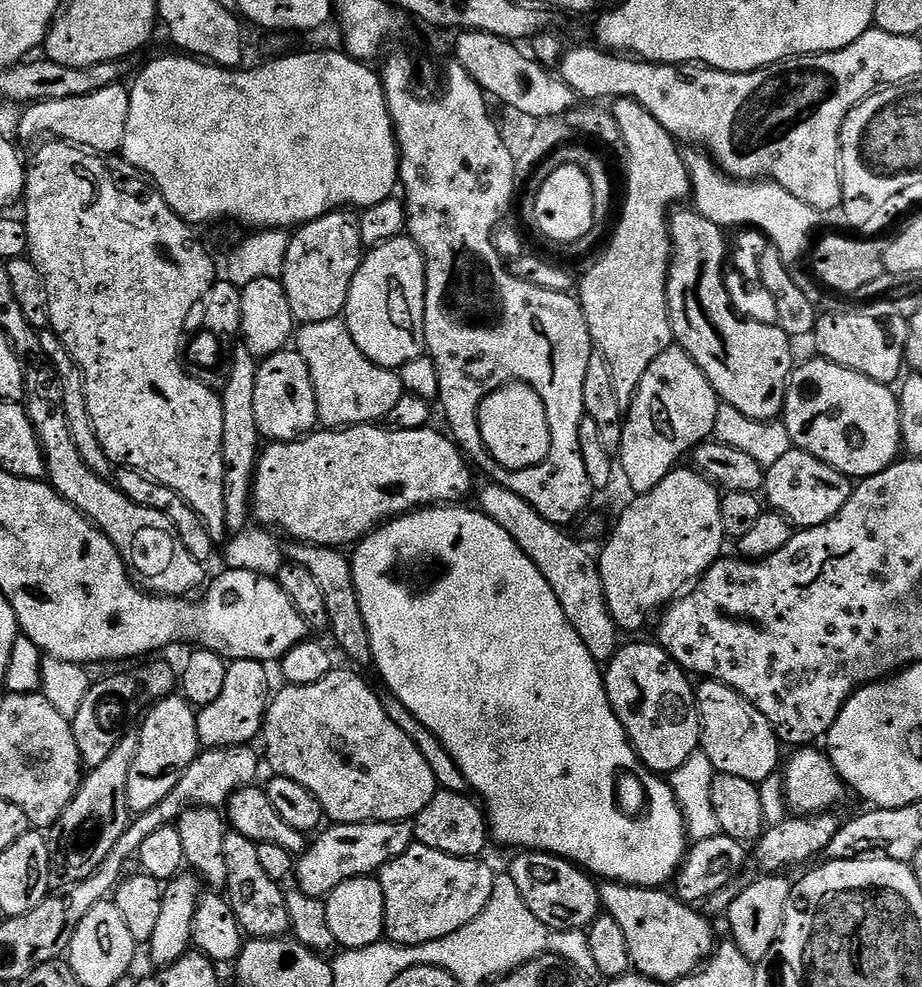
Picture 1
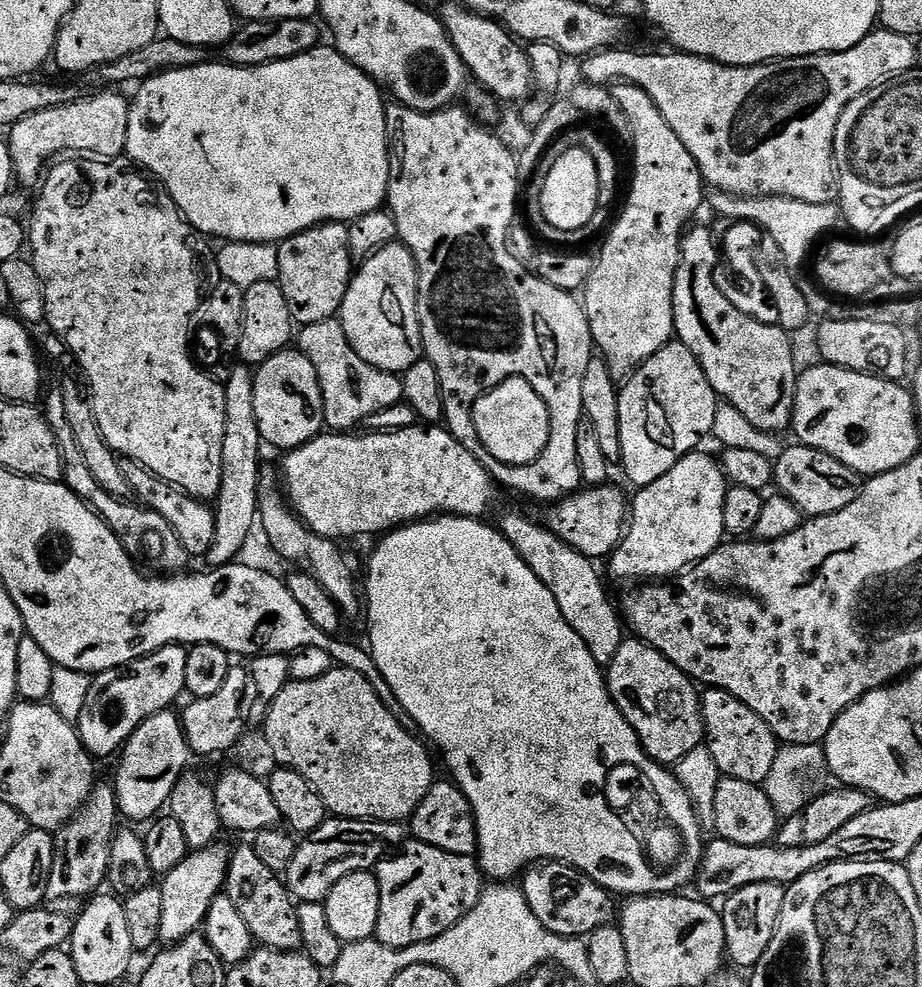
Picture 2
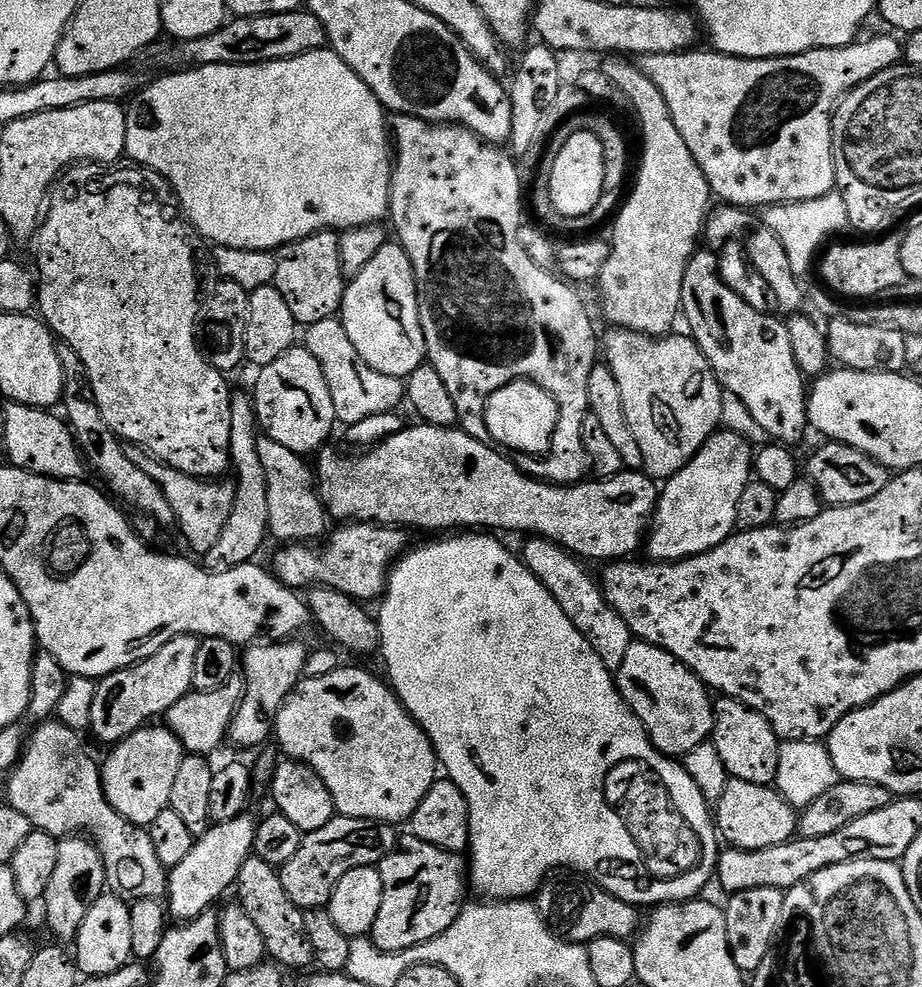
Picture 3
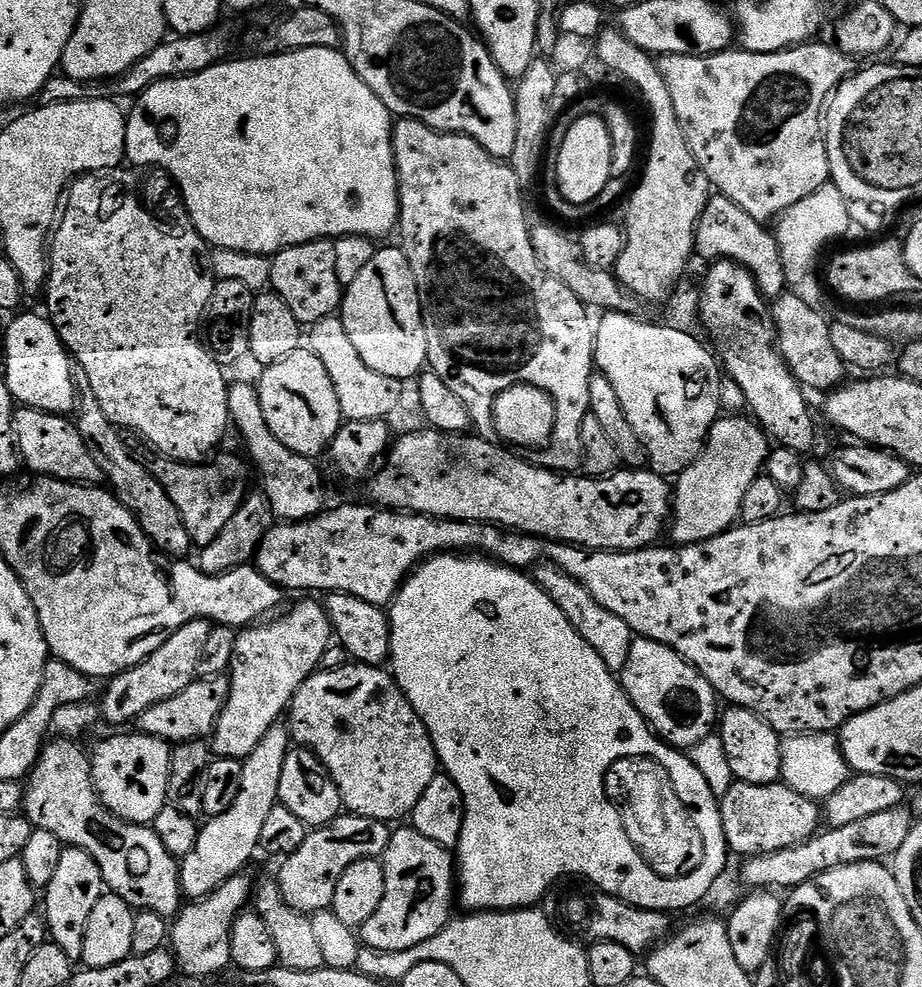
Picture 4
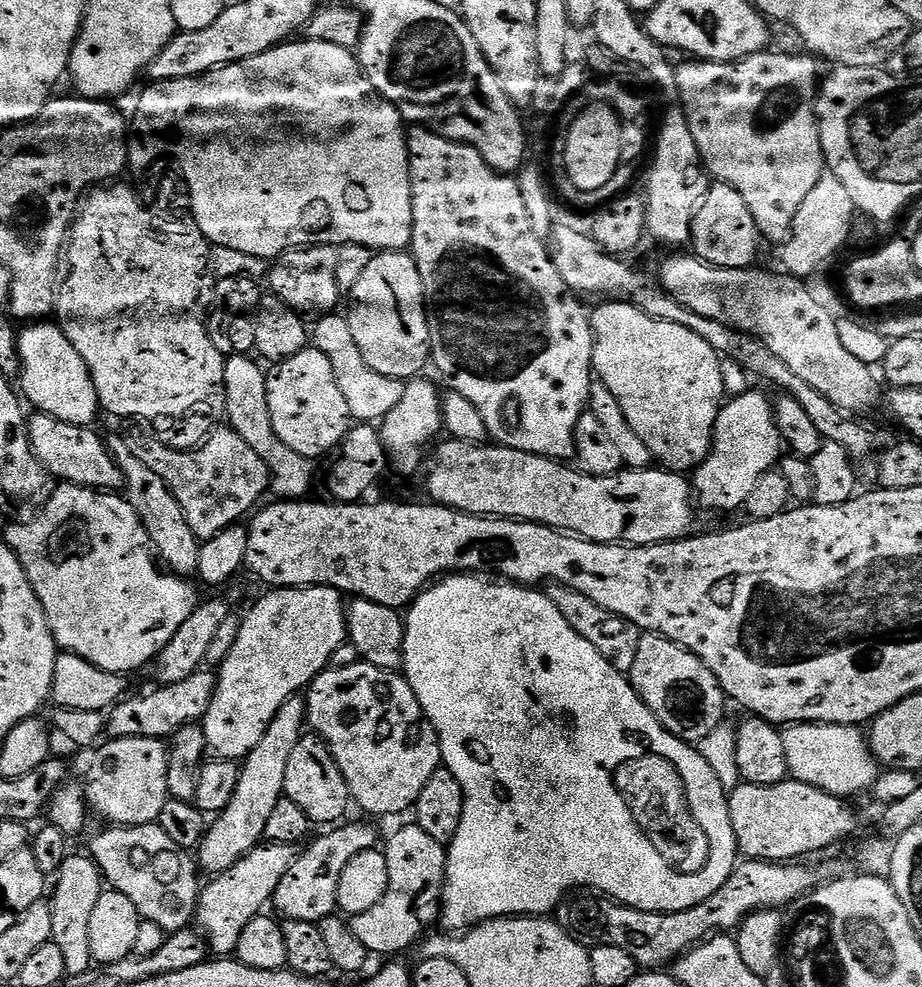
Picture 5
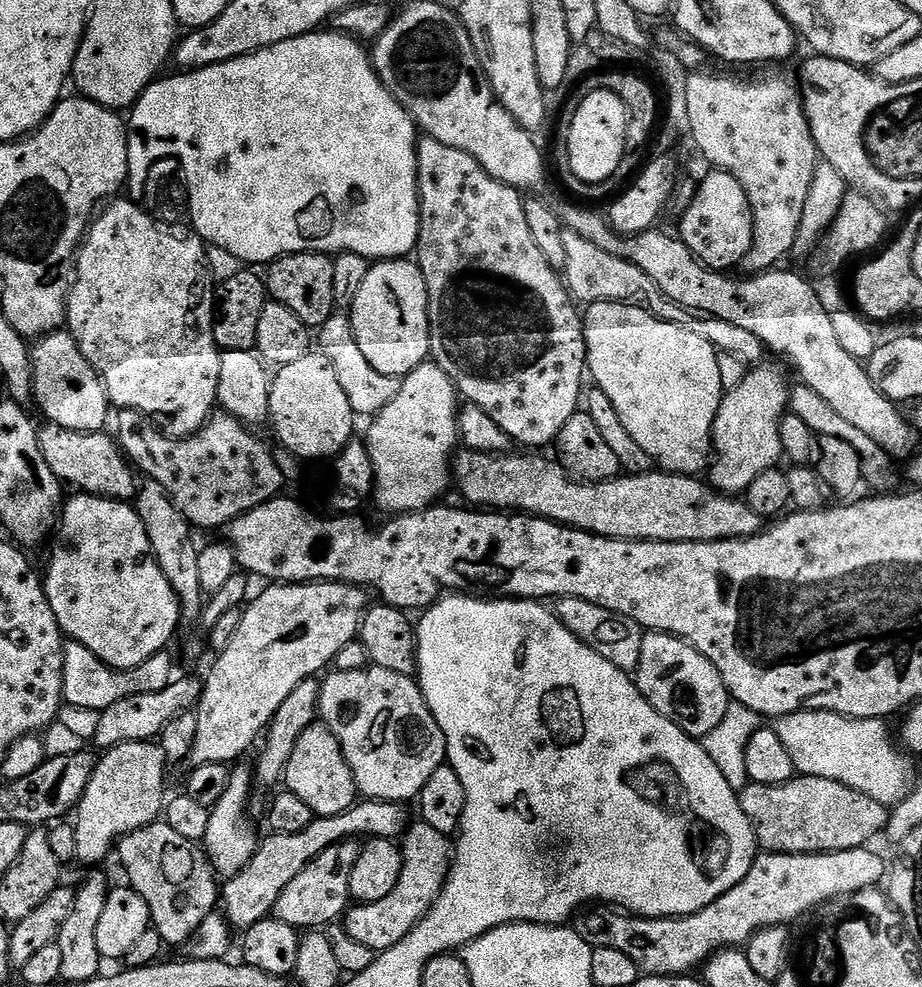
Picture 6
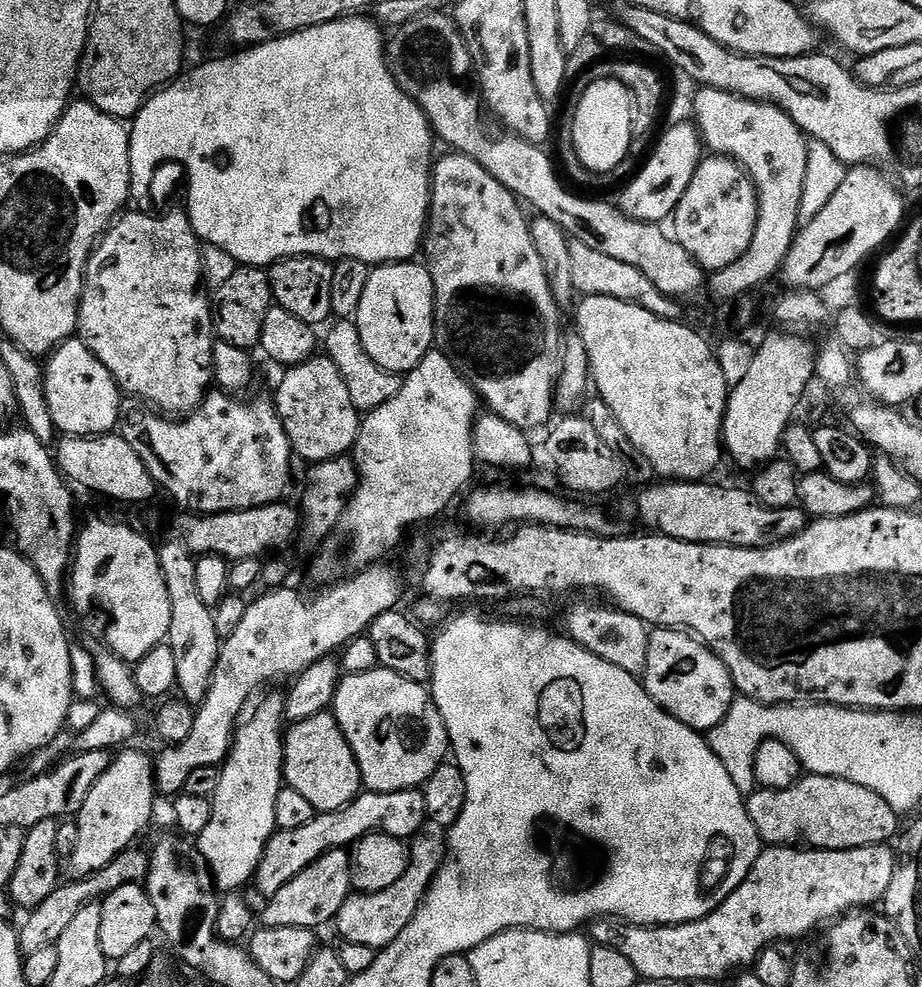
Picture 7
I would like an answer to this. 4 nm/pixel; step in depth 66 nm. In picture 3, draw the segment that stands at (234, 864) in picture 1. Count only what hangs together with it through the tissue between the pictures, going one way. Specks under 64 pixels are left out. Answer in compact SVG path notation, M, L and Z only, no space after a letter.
M254 854L249 856L238 874L234 892L240 895L238 897L240 908L246 910L246 914L250 914L253 922L258 922L258 930L262 930L262 936L266 938L268 956L279 967L291 970L313 967L316 964L314 942L306 930L304 921L305 909L290 902L290 894L286 894L286 886L282 886L282 878L277 869L271 868Z

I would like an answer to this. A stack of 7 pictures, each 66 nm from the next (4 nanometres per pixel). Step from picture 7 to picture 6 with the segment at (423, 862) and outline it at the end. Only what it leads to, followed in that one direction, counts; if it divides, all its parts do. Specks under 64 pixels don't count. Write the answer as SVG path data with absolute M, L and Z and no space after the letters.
M416 822L407 829L402 843L404 848L402 844L400 881L396 883L394 890L390 890L390 894L386 894L382 902L349 907L342 920L350 938L362 942L362 946L370 946L377 954L386 951L387 948L393 948L395 944L402 942L402 938L406 938L406 934L415 930L416 925L432 909L448 879L449 837L438 834L432 826Z

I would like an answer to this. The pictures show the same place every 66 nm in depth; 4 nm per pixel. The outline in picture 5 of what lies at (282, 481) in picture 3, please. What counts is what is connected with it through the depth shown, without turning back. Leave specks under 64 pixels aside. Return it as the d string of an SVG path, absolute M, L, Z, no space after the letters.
M248 356L227 357L224 362L224 393L226 394L224 410L227 427L233 428L242 438L242 442L246 442L246 446L250 446L250 450L254 450L254 454L258 454L258 458L262 458L262 462L268 468L271 476L271 491L273 493L276 491L280 500L305 499L309 495L308 491L312 488L312 468L314 468L314 464L308 457L290 450L290 446L286 446L286 442L282 442L282 438L278 438L278 434L274 434L274 422L270 422L268 378L265 369L260 369Z

